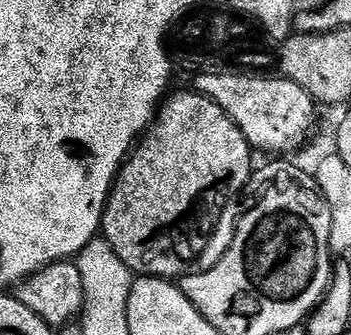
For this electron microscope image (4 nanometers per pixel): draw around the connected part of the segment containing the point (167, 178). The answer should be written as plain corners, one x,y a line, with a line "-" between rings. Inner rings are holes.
182,90
179,94
171,93
158,106
148,129
117,171
106,210
104,206
100,214
101,237
131,272
138,266
138,242
142,242
142,238
146,238
146,234
150,234
154,226
170,222
170,218
174,218
174,214
178,214
178,210
182,210
182,206
186,206
186,202
190,202
190,198
194,198
194,194
198,194
202,186
210,186
214,178
222,178
222,174
226,174
230,166
238,166
243,171
249,167
251,147
233,120
211,98
190,90

